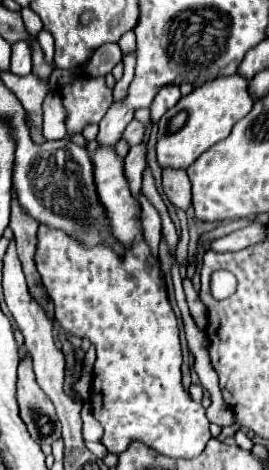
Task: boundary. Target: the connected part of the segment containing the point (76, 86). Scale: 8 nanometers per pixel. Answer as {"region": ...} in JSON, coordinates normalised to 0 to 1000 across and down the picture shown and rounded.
{"region":[[[290,164],[268,177],[223,181],[230,223],[253,240],[245,283],[305,283],[320,266],[372,262],[420,219],[416,189],[394,181],[390,164]]]}

